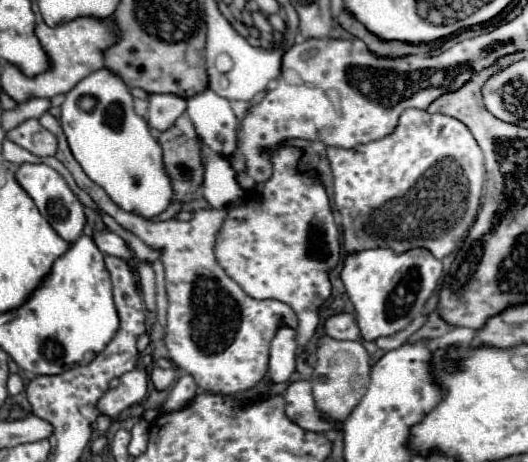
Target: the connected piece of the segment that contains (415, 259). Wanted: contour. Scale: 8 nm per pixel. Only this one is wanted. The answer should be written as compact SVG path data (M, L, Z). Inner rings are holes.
M414 248L404 254L392 250L366 250L356 256L344 256L342 282L348 298L354 304L354 316L360 326L362 340L374 342L382 336L394 336L402 328L410 326L416 314L436 290L442 276L442 262L428 250Z

